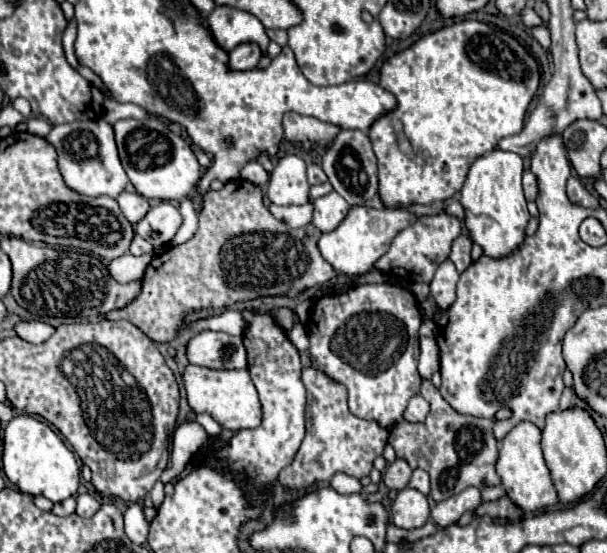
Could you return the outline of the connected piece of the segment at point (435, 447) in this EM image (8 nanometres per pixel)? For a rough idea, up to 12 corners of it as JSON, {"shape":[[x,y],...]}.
{"shape":[[430,380],[422,424],[388,444],[430,474],[430,498],[496,486],[492,420],[454,412]]}

